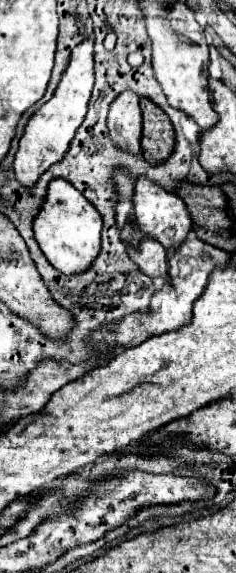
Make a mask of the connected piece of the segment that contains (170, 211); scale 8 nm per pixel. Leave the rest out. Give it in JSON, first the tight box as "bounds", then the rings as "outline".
{"bounds":[134,177,192,249],"outline":[[[138,177],[136,181],[136,195],[134,195],[134,217],[138,223],[138,231],[142,235],[156,237],[166,249],[174,249],[176,245],[186,239],[188,231],[192,229],[190,215],[186,213],[186,205],[182,205],[182,199],[174,193],[166,193],[164,187],[156,185],[148,177]]]}

